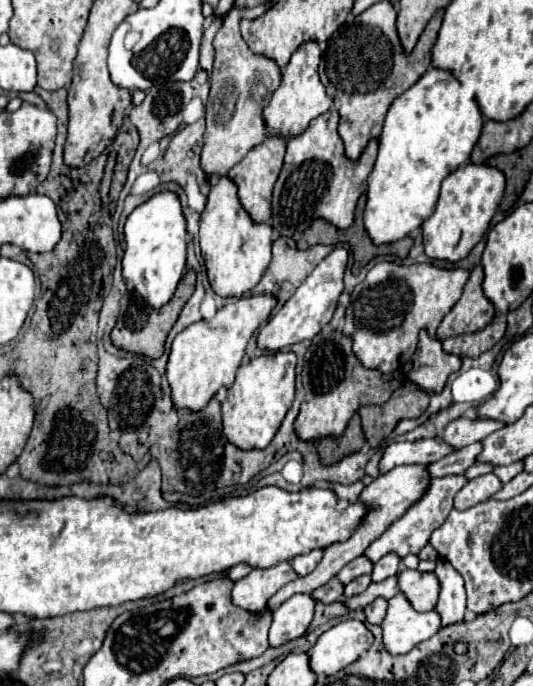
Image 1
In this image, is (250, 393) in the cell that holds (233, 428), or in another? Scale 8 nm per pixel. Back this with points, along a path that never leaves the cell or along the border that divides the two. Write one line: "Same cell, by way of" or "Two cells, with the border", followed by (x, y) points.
Same cell, by way of (240, 408)

